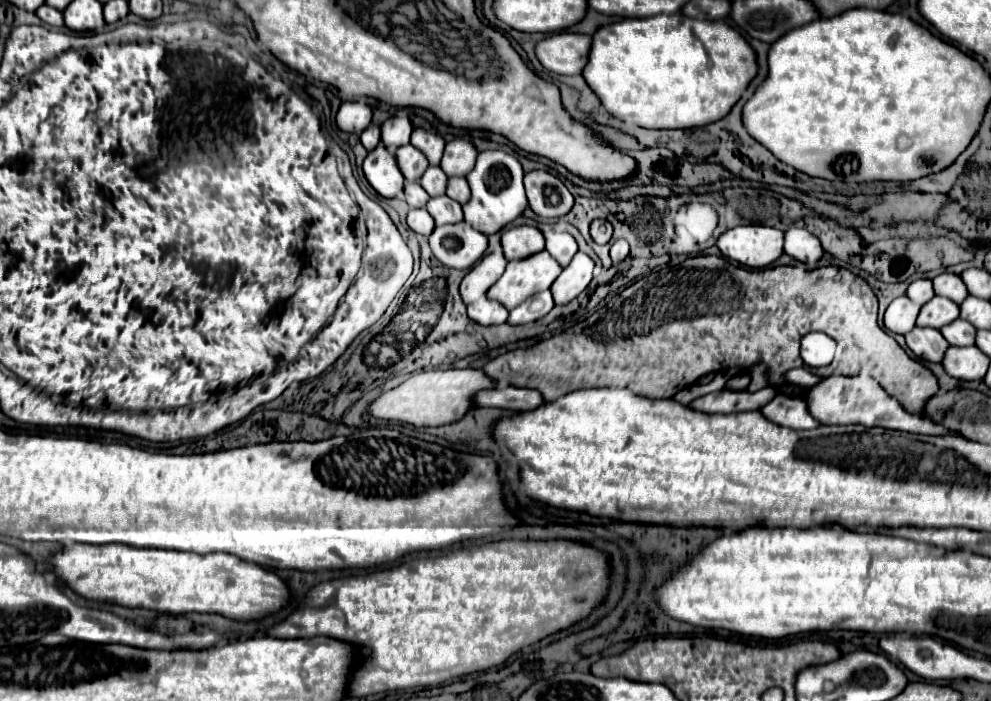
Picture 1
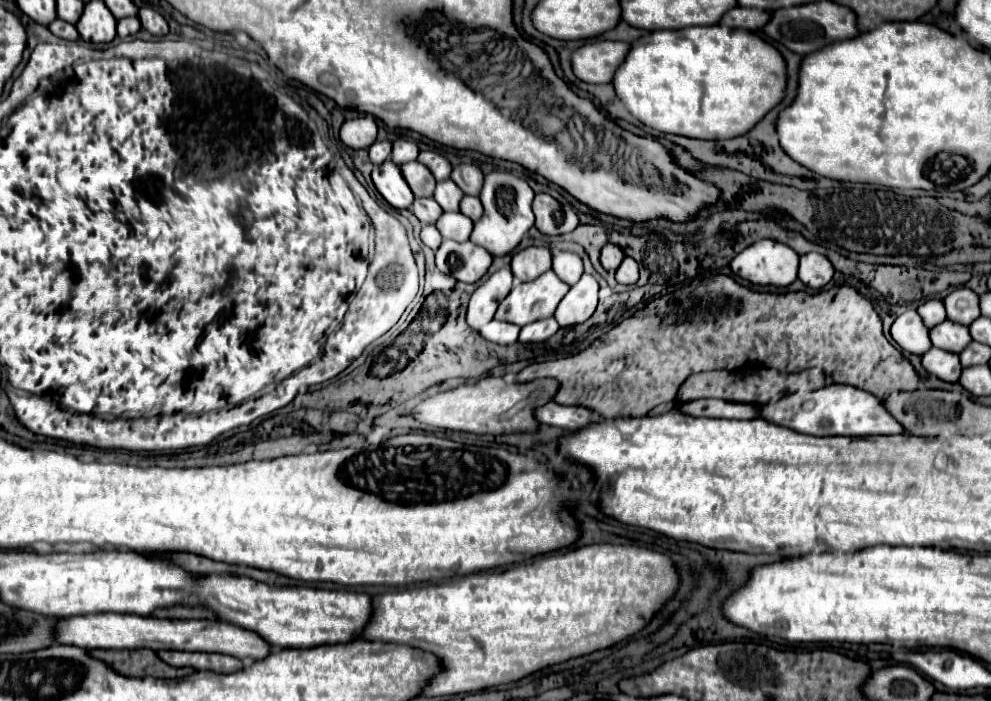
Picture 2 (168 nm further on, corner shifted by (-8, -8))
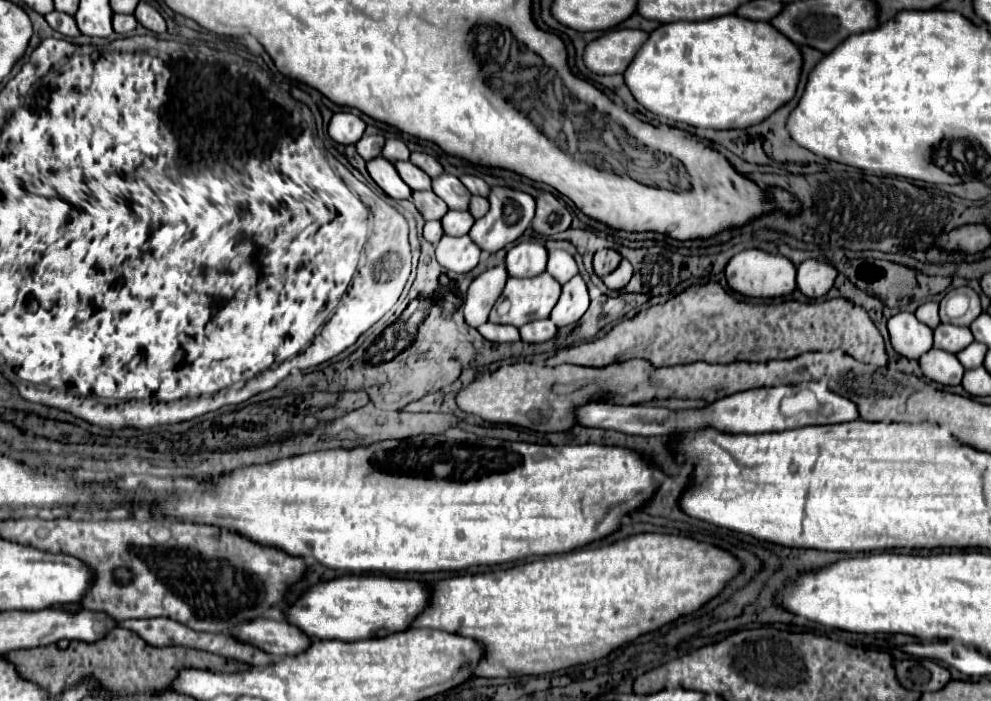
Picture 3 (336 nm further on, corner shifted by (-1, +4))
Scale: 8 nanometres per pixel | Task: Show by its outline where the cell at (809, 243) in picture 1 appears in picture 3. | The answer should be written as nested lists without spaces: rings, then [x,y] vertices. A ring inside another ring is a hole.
[[[805,259],[797,267],[797,287],[807,297],[821,297],[823,293],[827,293],[835,277],[837,277],[837,269],[825,261]]]

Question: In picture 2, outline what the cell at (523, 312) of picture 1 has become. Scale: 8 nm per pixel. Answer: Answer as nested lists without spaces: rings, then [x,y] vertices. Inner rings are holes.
[[[554,317],[530,323],[530,325],[522,327],[522,331],[520,331],[520,343],[542,343],[542,341],[550,339],[558,329],[560,327],[558,327]]]

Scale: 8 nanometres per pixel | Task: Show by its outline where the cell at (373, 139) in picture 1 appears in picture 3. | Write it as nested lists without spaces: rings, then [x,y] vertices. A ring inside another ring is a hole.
[[[365,135],[365,137],[361,137],[359,143],[357,143],[357,153],[359,153],[365,161],[369,161],[369,159],[381,155],[383,143],[385,143],[385,137],[383,137],[383,135]]]

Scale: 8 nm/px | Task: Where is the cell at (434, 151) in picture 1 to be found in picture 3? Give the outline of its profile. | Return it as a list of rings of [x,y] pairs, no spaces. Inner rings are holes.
[[[415,151],[415,153],[411,153],[411,161],[419,167],[419,169],[423,169],[429,177],[439,177],[441,173],[443,173],[443,167],[441,167],[441,163],[435,159],[435,157],[431,157],[431,155],[427,155],[427,153],[421,153],[421,151]]]

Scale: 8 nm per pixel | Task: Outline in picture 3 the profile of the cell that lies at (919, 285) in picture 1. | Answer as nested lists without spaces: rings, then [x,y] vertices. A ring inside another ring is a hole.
[[[927,301],[927,303],[923,303],[923,305],[919,305],[917,307],[917,311],[915,311],[915,315],[917,315],[917,319],[919,321],[923,321],[925,325],[929,325],[931,329],[935,329],[941,321],[939,321],[939,305],[935,303],[935,301]]]

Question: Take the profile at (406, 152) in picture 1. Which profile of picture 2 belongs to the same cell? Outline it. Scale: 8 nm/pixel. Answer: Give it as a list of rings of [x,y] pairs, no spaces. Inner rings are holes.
[[[412,161],[412,163],[404,163],[400,171],[416,197],[432,197],[436,179],[424,165],[420,165],[418,161]]]

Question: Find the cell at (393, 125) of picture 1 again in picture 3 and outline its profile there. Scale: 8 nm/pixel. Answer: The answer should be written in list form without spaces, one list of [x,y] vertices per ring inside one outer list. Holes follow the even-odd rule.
[[[387,139],[385,149],[383,149],[383,157],[389,159],[391,163],[395,163],[399,159],[409,159],[409,149],[401,139]]]

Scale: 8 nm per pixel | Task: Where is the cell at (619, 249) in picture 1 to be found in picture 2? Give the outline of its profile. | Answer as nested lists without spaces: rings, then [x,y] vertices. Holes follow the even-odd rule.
[[[626,257],[616,271],[616,281],[622,285],[634,285],[638,281],[638,263],[634,259]]]

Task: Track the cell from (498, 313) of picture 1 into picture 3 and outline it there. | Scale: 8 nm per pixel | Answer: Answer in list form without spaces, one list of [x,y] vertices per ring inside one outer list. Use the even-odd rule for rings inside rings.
[[[487,321],[485,325],[479,325],[477,331],[489,339],[489,341],[497,341],[497,343],[505,343],[505,341],[519,341],[519,329],[513,325],[493,325],[491,321]]]

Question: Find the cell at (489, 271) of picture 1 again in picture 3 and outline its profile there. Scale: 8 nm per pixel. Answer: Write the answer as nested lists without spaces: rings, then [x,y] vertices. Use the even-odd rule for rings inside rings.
[[[497,265],[497,267],[483,271],[479,277],[473,279],[465,297],[465,305],[463,305],[467,325],[479,327],[481,323],[487,321],[487,315],[495,299],[501,295],[507,277],[509,275],[507,275],[505,265]]]

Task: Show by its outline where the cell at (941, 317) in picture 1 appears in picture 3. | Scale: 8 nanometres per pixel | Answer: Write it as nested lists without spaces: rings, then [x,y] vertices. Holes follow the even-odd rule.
[[[941,323],[933,331],[933,335],[935,335],[935,347],[945,349],[949,353],[957,353],[957,351],[965,349],[965,345],[969,345],[969,341],[973,341],[969,327],[959,327],[959,325],[949,325],[949,323]]]

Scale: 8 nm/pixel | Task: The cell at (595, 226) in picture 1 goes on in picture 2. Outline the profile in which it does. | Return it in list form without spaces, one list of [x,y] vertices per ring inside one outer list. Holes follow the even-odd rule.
[[[612,243],[604,245],[602,255],[600,255],[600,263],[606,271],[616,271],[616,265],[620,265],[622,259],[624,259],[624,253],[618,245],[612,245]]]

